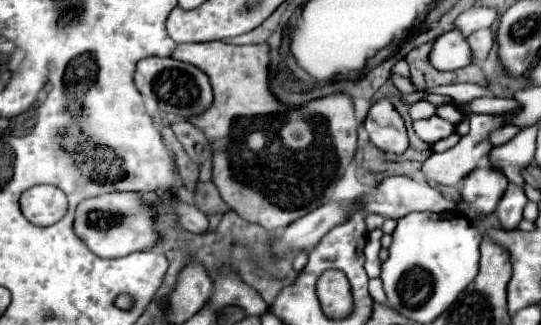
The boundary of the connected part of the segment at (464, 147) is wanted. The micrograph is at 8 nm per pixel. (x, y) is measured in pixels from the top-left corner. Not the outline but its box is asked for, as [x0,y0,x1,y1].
[421,114,503,186]

